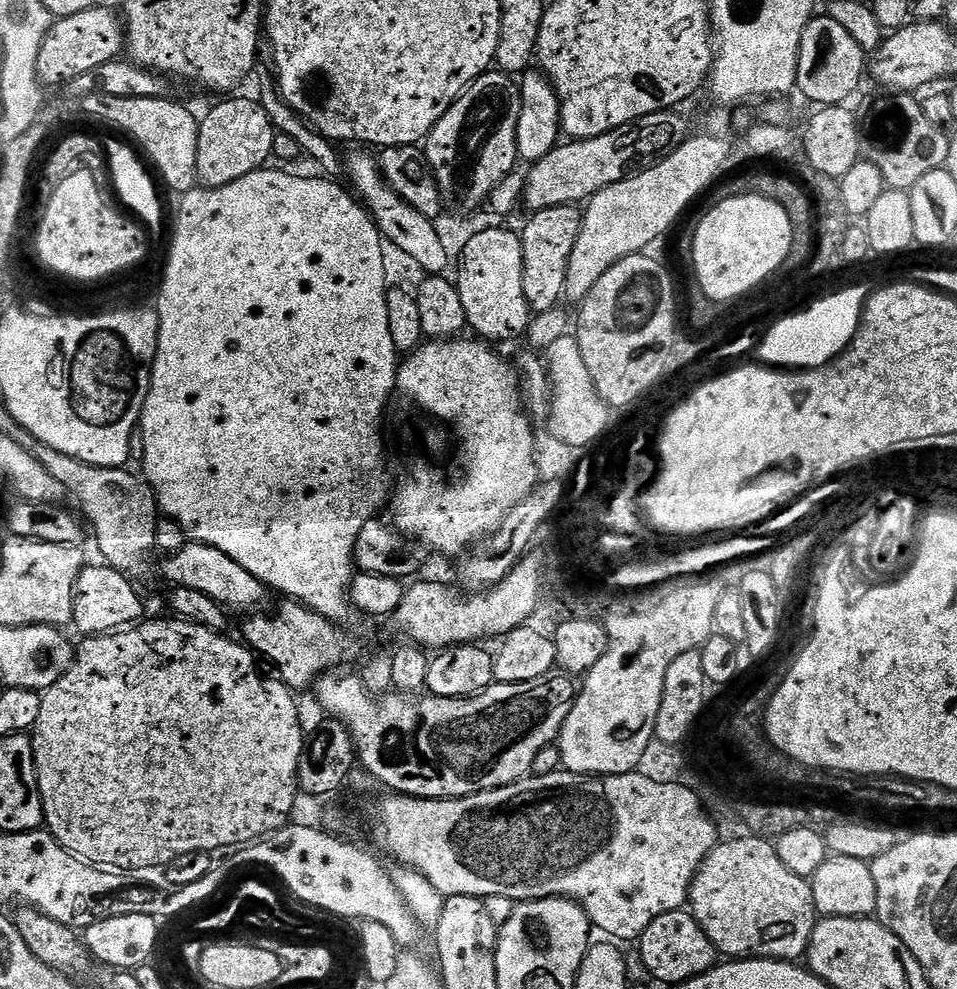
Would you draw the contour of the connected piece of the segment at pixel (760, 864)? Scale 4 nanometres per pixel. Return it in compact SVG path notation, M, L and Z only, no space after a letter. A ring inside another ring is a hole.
M743 835L737 840L721 839L702 862L692 878L691 914L721 957L799 961L807 953L818 919L811 883L805 877L794 874L782 858L778 858L778 850L771 839Z

